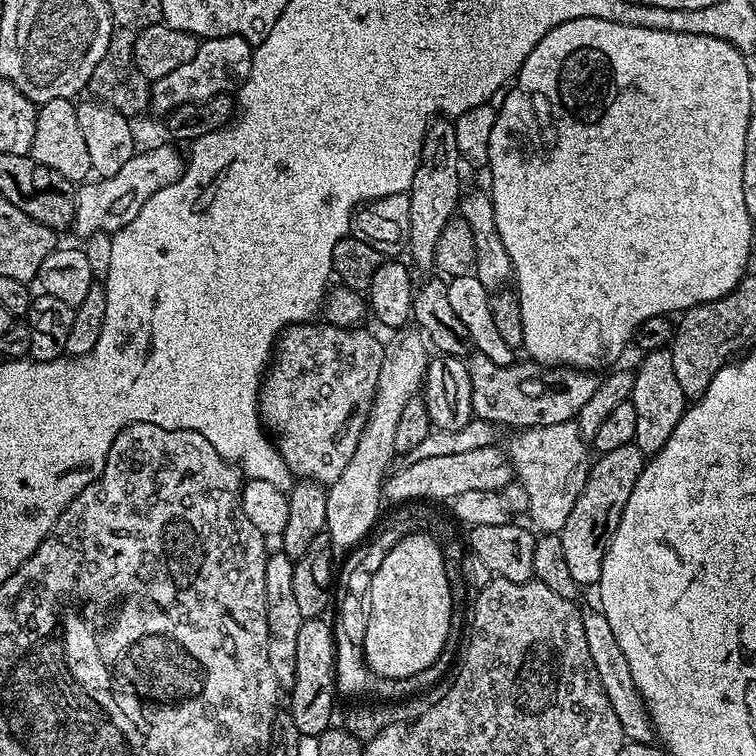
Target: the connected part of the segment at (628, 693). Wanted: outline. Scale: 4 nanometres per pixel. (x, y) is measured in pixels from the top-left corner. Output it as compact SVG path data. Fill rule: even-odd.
M599 610L583 613L586 630L586 646L590 649L590 658L594 658L594 670L598 670L598 682L602 682L602 690L614 706L614 715L622 724L625 737L634 744L651 744L654 740L652 720L648 716L648 708L644 705L638 686L634 686L634 674L630 674L630 665L626 663L626 654L622 654L622 646L618 646L618 638L614 638L614 630L610 630L610 622L606 622L604 613Z

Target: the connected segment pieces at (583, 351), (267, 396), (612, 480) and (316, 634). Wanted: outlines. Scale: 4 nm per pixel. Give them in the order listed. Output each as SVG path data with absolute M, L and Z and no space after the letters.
M574 18L570 22L562 22L562 26L554 26L554 30L547 32L542 38L542 42L538 42L538 46L534 46L534 50L530 50L530 54L526 58L526 62L520 67L520 72L514 83L503 93L503 96L505 95L504 101L501 102L500 106L498 105L496 121L490 132L488 159L486 161L486 168L492 175L490 195L494 206L494 222L498 226L498 234L502 234L502 243L506 246L506 254L510 254L514 288L518 293L520 309L522 310L523 351L528 352L527 359L529 361L543 364L551 369L578 368L582 372L590 373L595 373L596 368L605 367L604 369L607 369L612 366L607 366L607 364L614 363L623 354L624 347L633 343L638 326L642 326L642 322L646 322L646 318L668 316L673 314L672 312L683 314L699 304L714 302L718 298L730 294L730 290L734 290L734 286L738 286L738 282L744 279L749 271L748 255L752 252L752 224L754 224L754 218L746 210L746 202L742 195L742 150L746 150L746 126L754 114L752 76L748 73L747 62L743 52L736 49L730 42L723 41L722 38L620 25L616 18L606 20L602 18Z
M327 322L291 324L280 333L274 345L270 367L260 386L260 422L293 477L313 480L323 486L333 484L342 478L342 470L346 470L354 455L354 446L358 446L358 438L362 438L374 402L385 349L366 329L364 326L335 328Z
M631 443L597 455L589 467L586 486L578 502L574 502L574 510L570 510L570 518L566 518L566 526L562 526L558 533L566 557L566 567L574 582L582 586L599 585L602 558L606 558L610 538L622 518L622 510L626 510L630 490L634 490L634 482L638 482L638 474L642 474L645 463L644 453L639 452L635 443Z
M327 619L305 620L302 630L298 630L298 650L294 665L294 686L292 696L286 704L286 710L294 718L301 736L320 737L333 723L332 707L338 700L336 689L336 660L338 657L338 640L334 628Z

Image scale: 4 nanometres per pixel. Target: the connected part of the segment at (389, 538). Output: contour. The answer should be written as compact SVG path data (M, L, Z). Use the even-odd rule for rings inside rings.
M413 502L393 507L392 512L385 511L382 519L376 527L368 533L366 539L359 546L352 549L343 557L344 565L339 565L338 579L334 584L334 612L336 608L335 627L338 629L338 640L341 645L348 648L363 645L366 634L366 622L368 620L368 609L366 601L370 582L374 574L378 574L378 566L382 566L382 558L394 550L394 546L402 538L406 538L412 532L427 532L431 534L436 543L444 552L444 565L446 566L446 582L450 582L450 598L452 599L452 617L450 618L450 630L444 643L445 653L459 653L466 640L466 617L470 608L470 589L464 577L464 558L466 555L466 544L463 539L456 537L457 525L447 515L439 512L439 507L428 502Z

